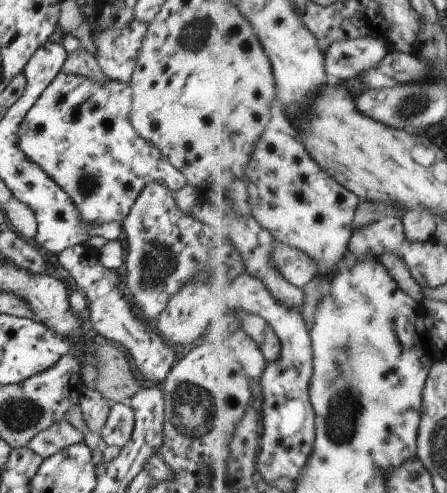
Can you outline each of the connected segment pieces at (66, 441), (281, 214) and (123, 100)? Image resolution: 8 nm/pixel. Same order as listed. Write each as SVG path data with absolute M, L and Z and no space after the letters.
M62 419L49 426L44 432L36 434L30 440L29 447L30 450L45 459L50 458L59 450L64 450L64 448L82 441L84 441L84 434Z
M272 128L267 130L252 154L252 162L246 174L248 174L247 183L251 191L254 217L264 228L272 232L277 242L299 248L310 258L314 258L320 266L322 278L330 278L330 276L334 278L336 264L351 250L351 240L355 233L354 220L362 199L328 174L328 171L308 152L308 148L298 136L286 134L282 130Z
M61 70L28 110L16 134L18 148L68 193L86 224L122 221L148 182L165 183L173 191L187 184L186 177L168 162L162 152L134 130L130 122L132 86L129 82L105 77L107 82L94 82L92 78Z

